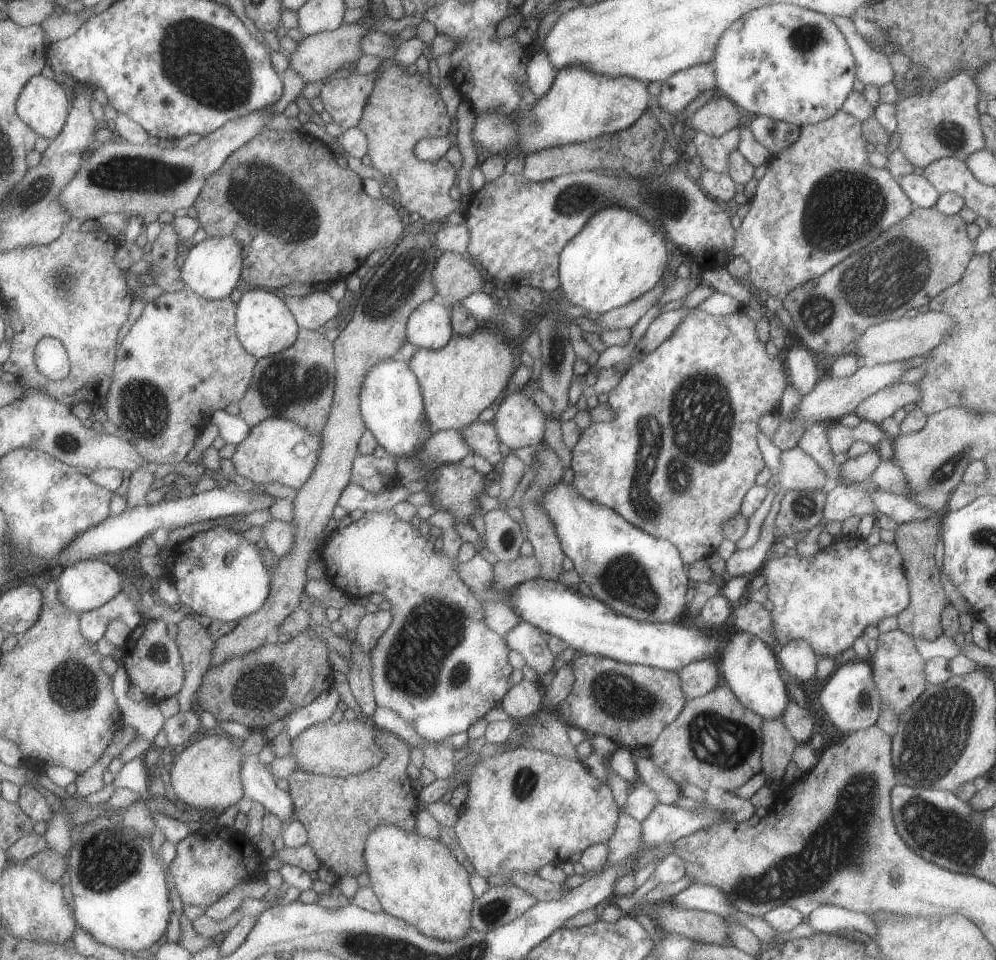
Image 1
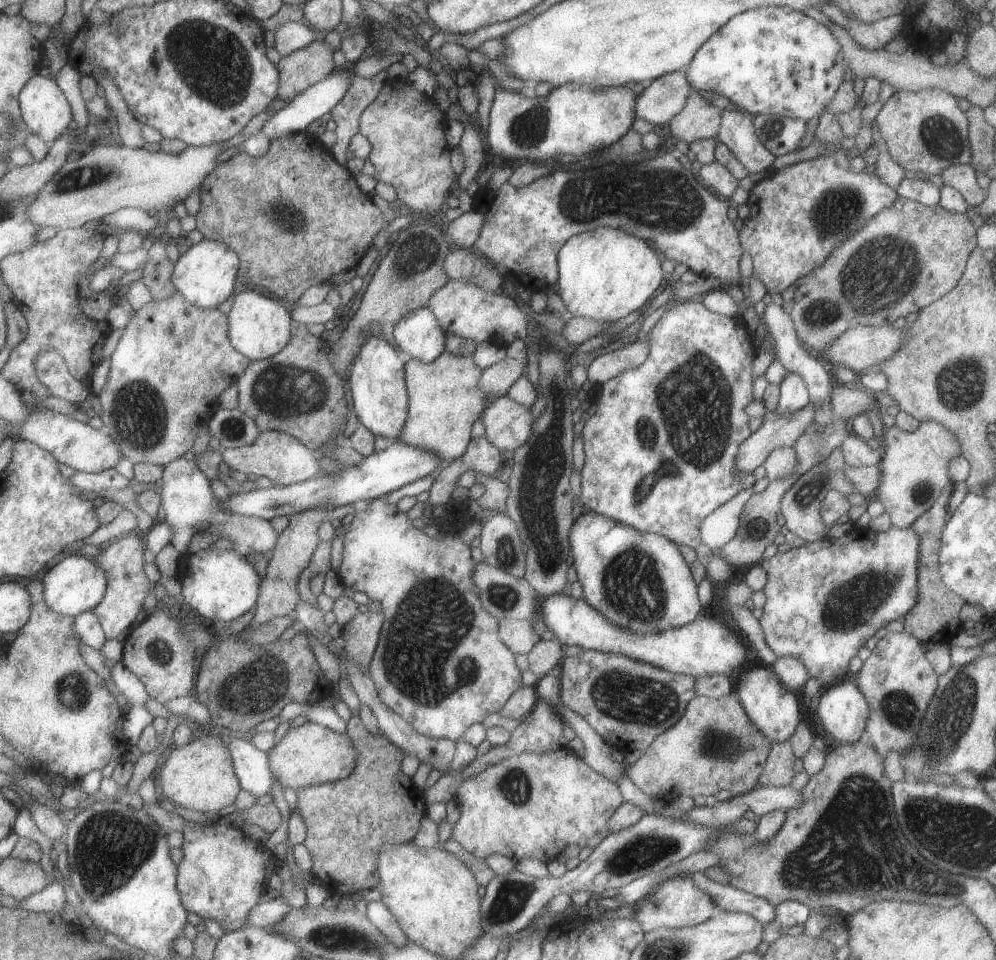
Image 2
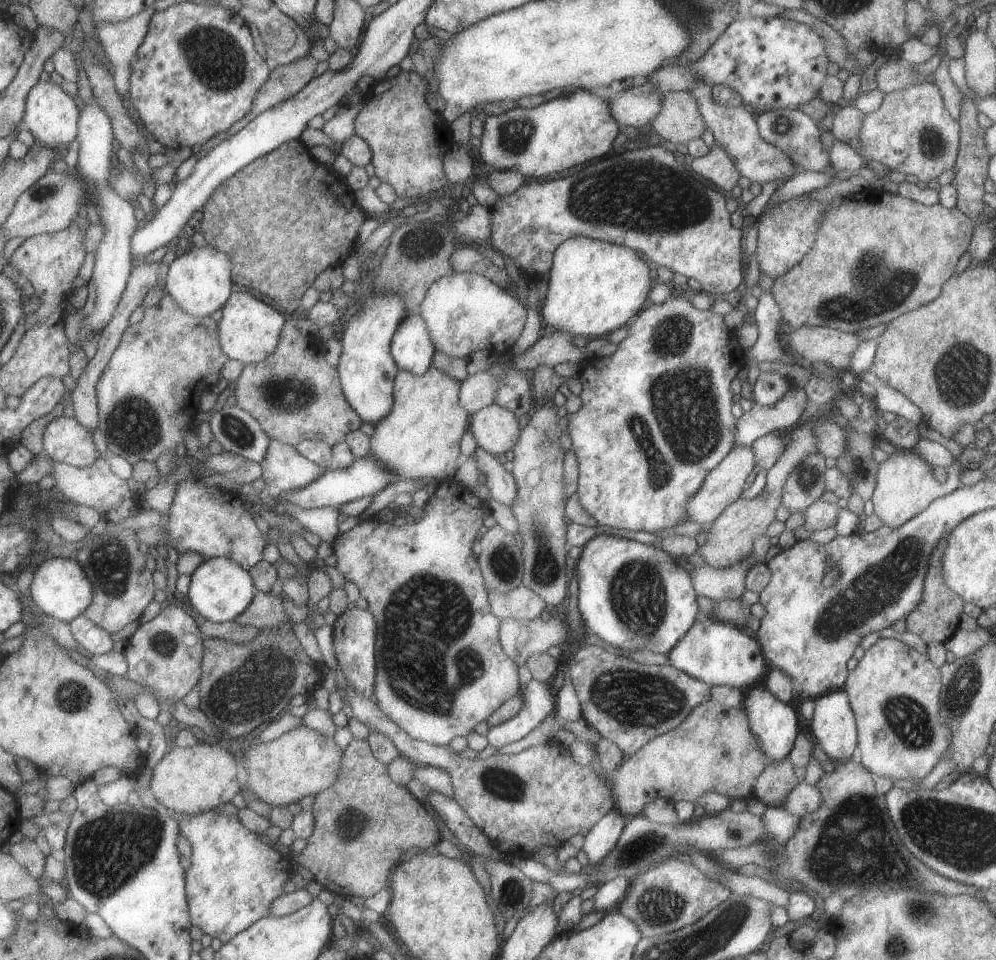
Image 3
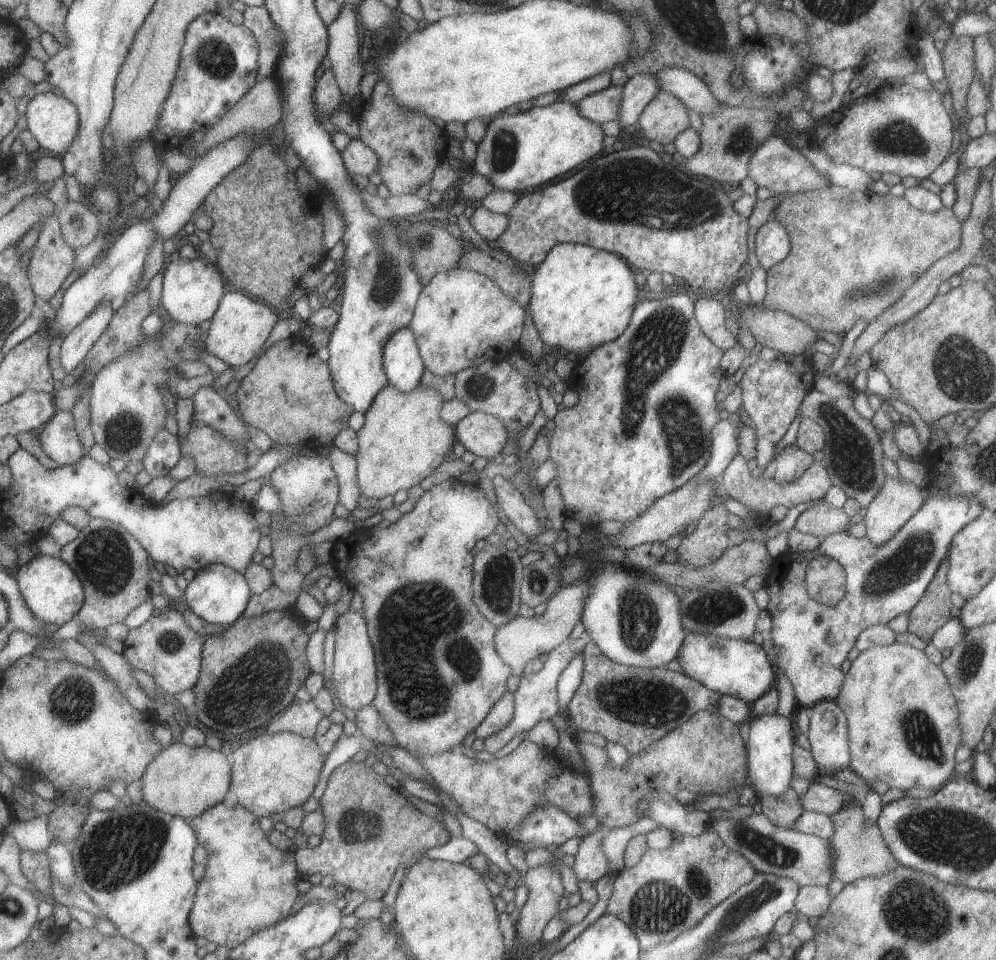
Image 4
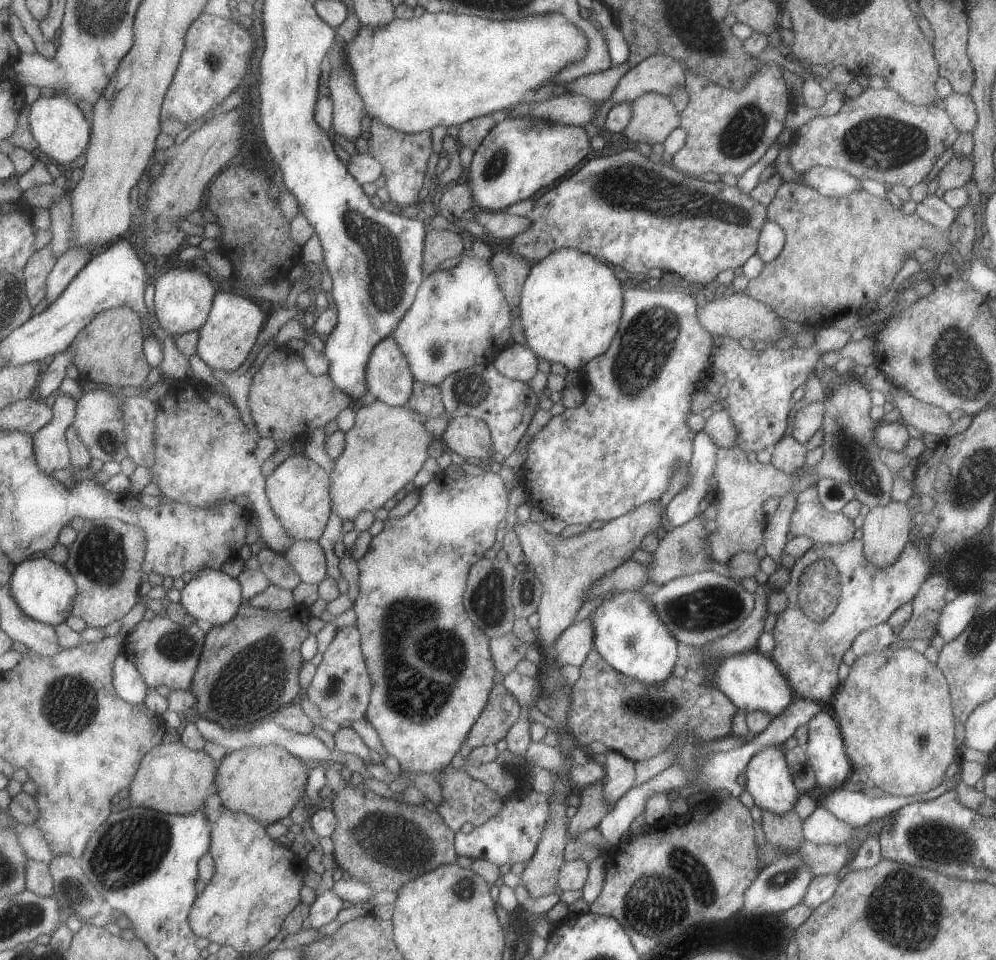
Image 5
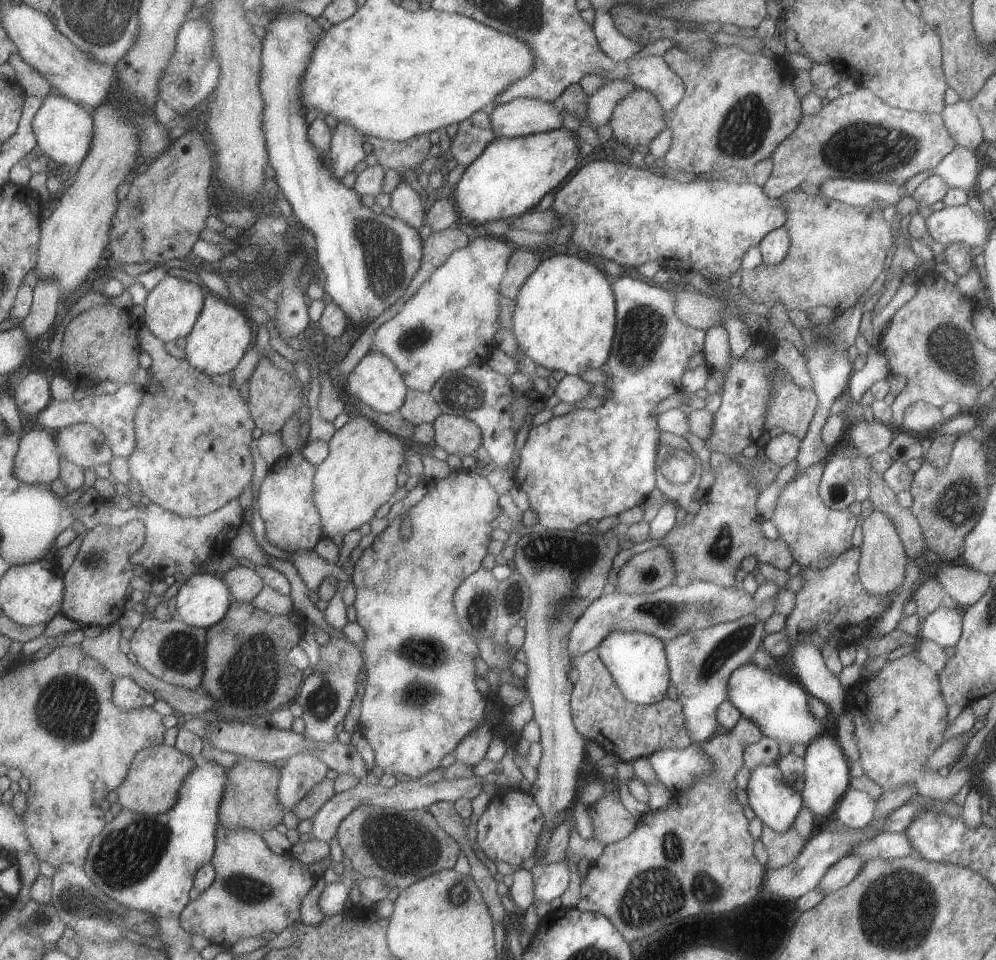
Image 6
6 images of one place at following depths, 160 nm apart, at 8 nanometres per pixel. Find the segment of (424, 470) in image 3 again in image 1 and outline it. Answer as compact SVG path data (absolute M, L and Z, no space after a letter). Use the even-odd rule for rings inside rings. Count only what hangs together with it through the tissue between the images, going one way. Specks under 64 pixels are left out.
M479 325L472 334L453 334L443 348L415 350L408 367L417 379L431 433L447 429L460 432L462 426L477 419L484 408L491 406L513 374L510 342L499 329Z

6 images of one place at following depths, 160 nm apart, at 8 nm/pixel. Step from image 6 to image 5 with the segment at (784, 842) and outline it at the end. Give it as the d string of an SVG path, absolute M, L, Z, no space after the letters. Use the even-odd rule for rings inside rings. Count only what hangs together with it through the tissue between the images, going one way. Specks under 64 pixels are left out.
M762 809L762 831L765 840L769 841L778 851L788 853L798 850L798 844L804 839L802 820L794 809L781 814L773 814Z

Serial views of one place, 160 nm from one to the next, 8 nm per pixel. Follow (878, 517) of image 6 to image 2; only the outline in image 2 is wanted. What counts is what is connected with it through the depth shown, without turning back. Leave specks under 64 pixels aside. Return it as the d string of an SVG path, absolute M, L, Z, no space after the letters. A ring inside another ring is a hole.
M918 421L918 429L913 432L899 430L895 425L883 430L883 452L880 458L880 483L875 490L876 498L884 506L891 526L906 529L917 520L951 482L948 461L960 454L960 444L956 436L942 424L935 421Z

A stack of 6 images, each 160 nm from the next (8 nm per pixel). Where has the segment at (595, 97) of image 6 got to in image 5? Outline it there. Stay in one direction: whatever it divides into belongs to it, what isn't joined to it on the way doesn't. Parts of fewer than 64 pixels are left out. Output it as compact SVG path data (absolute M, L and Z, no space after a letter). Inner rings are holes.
M651 55L637 63L617 81L612 95L615 103L630 100L646 92L670 96L676 89L686 88L686 74L678 61L667 55Z

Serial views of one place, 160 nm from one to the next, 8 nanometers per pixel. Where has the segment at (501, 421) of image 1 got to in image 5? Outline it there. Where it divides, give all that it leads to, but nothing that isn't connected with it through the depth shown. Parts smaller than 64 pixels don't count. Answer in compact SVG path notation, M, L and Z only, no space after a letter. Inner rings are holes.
M469 415L451 418L439 440L444 450L456 452L465 460L487 458L493 452L488 426Z

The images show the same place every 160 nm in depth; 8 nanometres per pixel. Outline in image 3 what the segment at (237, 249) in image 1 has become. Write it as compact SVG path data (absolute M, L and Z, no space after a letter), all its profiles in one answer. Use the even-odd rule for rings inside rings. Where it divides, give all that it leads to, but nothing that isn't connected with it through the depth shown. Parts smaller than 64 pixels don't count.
M213 245L204 247L192 246L169 265L167 292L193 316L204 317L222 308L230 298L231 292L231 262Z

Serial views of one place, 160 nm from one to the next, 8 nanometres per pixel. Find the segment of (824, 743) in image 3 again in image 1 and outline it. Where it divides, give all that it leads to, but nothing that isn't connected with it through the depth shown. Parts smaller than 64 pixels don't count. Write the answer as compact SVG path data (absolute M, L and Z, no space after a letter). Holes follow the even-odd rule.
M869 659L839 663L819 692L819 704L830 722L845 736L856 730L875 725L881 710L880 696L874 687Z

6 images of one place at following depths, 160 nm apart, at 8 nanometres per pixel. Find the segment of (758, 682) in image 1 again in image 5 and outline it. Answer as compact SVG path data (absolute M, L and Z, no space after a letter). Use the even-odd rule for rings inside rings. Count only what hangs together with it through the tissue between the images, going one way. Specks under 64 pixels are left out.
M778 745L761 747L746 764L746 790L752 796L754 804L773 814L781 814L794 808L798 797L797 787L793 784L784 748Z

